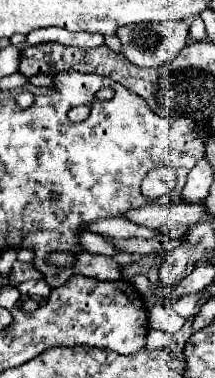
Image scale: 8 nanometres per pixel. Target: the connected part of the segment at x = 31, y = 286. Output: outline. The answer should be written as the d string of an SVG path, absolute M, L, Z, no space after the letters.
M25 281L17 287L23 295L39 295L43 301L47 301L51 287L45 281Z

